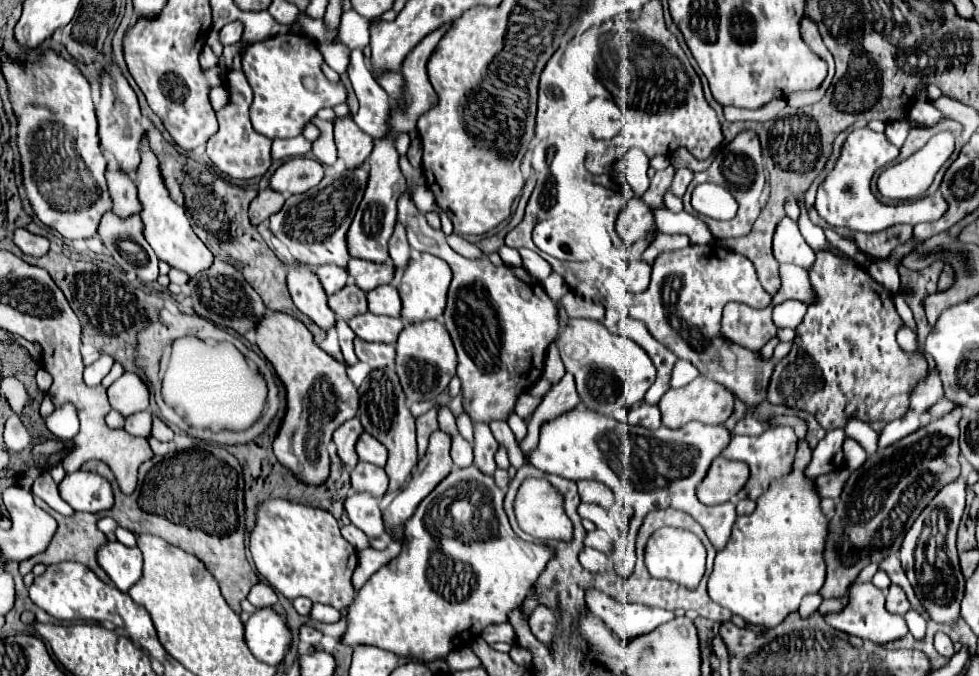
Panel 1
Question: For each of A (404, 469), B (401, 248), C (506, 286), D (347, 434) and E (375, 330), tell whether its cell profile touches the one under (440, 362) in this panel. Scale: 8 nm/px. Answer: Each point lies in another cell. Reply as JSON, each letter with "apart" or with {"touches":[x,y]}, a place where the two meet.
{"A":{"touches":[401,385]},"B":"apart","C":{"touches":[452,345]},"D":"apart","E":{"touches":[398,334]}}

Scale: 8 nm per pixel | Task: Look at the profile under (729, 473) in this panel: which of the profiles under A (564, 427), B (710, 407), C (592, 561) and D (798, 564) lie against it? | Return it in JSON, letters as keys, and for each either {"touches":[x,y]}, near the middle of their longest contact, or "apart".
{"A":{"touches":[705,503]},"B":"apart","C":"apart","D":"apart"}

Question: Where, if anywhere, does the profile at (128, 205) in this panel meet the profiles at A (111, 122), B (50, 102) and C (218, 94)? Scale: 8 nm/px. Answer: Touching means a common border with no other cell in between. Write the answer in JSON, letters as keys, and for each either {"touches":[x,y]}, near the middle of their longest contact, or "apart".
{"A":{"touches":[120,170]},"B":{"touches":[108,189]},"C":"apart"}

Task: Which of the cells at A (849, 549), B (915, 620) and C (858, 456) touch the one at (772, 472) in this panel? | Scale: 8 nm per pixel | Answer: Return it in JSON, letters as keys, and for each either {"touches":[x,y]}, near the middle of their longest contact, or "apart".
{"A":"apart","B":"apart","C":"apart"}

